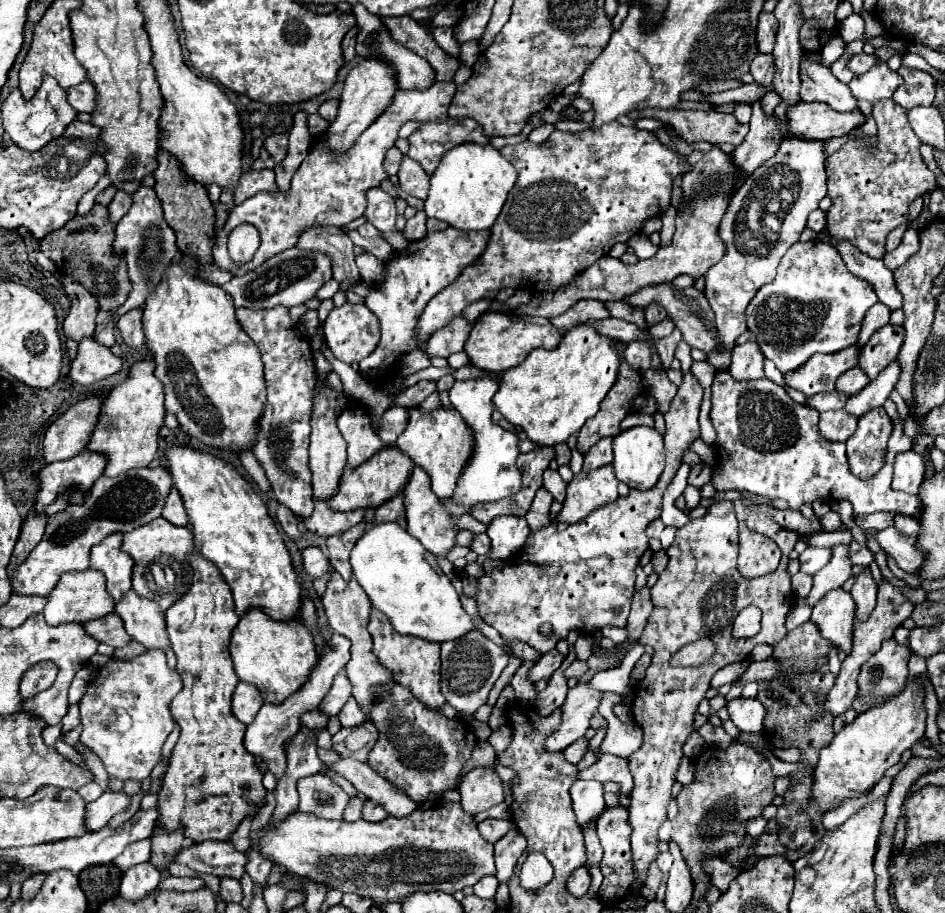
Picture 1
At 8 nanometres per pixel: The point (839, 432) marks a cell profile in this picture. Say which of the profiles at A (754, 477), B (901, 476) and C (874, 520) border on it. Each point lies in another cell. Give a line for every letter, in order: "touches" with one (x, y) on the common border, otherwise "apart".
A: touches (823, 436)
B: apart
C: apart

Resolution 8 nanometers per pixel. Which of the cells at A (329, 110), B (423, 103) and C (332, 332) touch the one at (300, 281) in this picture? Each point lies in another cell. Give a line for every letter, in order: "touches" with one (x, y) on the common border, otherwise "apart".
A: apart
B: touches (263, 262)
C: apart

